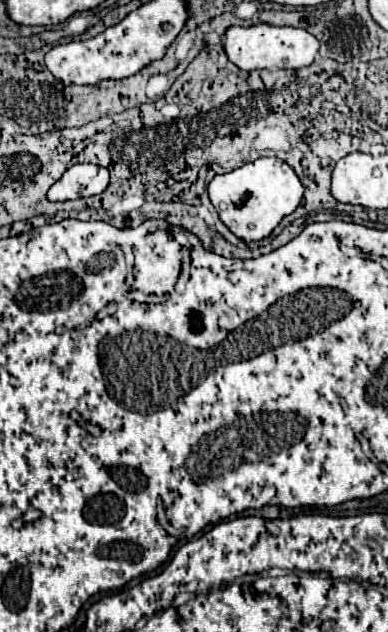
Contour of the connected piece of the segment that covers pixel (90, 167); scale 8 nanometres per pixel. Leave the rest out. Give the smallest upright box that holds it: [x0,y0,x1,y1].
[48,164,108,202]

